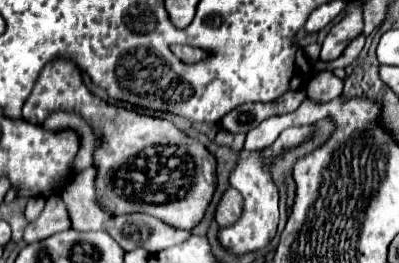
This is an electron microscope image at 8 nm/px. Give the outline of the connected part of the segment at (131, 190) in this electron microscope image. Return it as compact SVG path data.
M63 60L51 62L51 66L41 70L31 98L27 98L23 106L23 118L43 124L47 116L59 110L79 114L97 138L93 152L93 166L97 170L95 192L99 198L97 204L101 204L103 210L111 216L133 212L151 214L179 230L197 226L215 190L215 158L199 140L189 138L169 120L147 118L135 110L101 102L85 88L79 70Z

